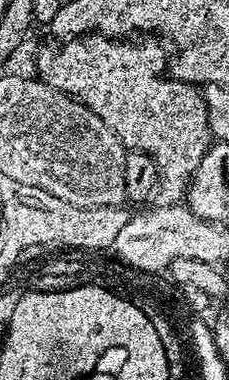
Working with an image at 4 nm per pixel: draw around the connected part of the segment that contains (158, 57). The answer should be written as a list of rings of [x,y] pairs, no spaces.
[[[90,34],[64,41],[57,46],[61,48],[45,48],[38,54],[36,75],[47,86],[66,92],[99,114],[99,118],[103,118],[103,122],[121,139],[126,149],[149,156],[157,166],[159,177],[156,199],[159,198],[161,204],[180,204],[186,199],[189,181],[193,179],[199,162],[203,162],[203,154],[207,154],[211,143],[209,107],[205,105],[200,87],[175,80],[167,74],[167,52],[156,39],[138,40],[141,40],[138,44],[132,44],[134,41],[129,38]]]

